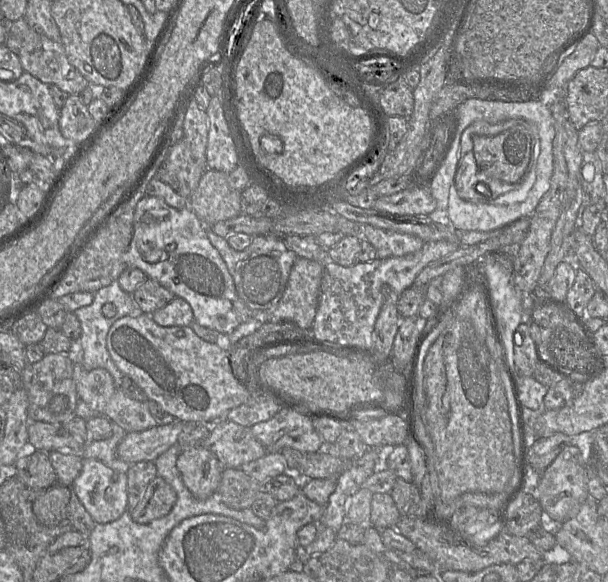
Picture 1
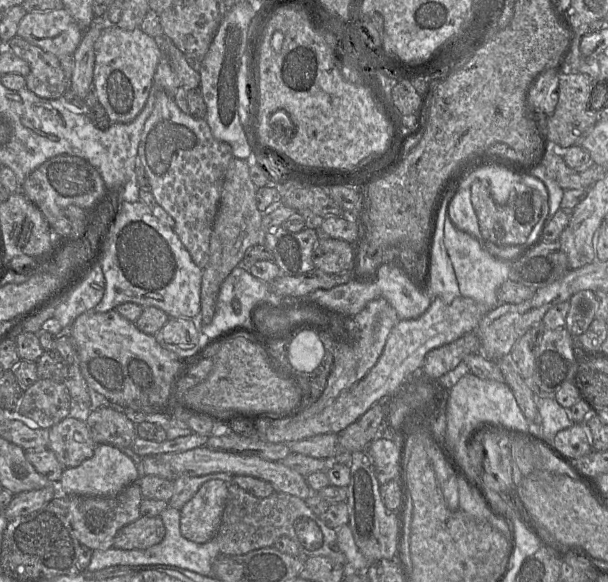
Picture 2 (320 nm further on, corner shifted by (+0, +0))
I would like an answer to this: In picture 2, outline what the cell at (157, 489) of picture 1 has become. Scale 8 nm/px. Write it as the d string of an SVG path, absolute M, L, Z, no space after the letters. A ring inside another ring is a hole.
M140 516L117 532L113 547L123 550L147 549L160 543L165 534L161 516Z

